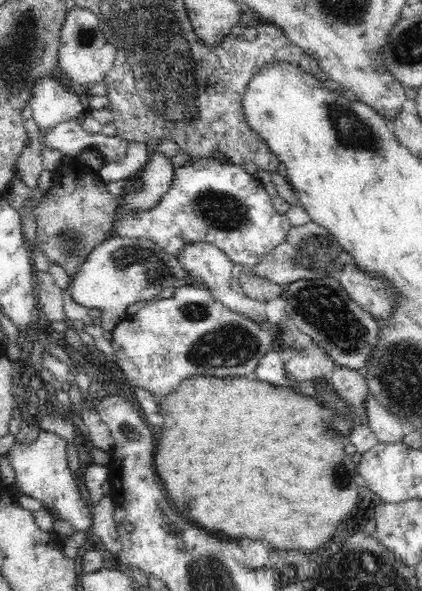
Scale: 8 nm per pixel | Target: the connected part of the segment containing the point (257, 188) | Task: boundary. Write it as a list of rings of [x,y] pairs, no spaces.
[[[214,157],[194,159],[184,166],[176,167],[174,183],[163,195],[160,203],[142,214],[126,214],[117,221],[115,230],[120,237],[146,238],[172,257],[179,259],[179,253],[184,246],[191,243],[208,242],[223,251],[232,263],[240,263],[246,269],[254,267],[266,253],[270,253],[279,243],[284,241],[289,229],[293,226],[286,214],[279,214],[272,203],[272,198],[266,192],[262,182],[248,174],[241,165],[230,162],[222,163]]]

